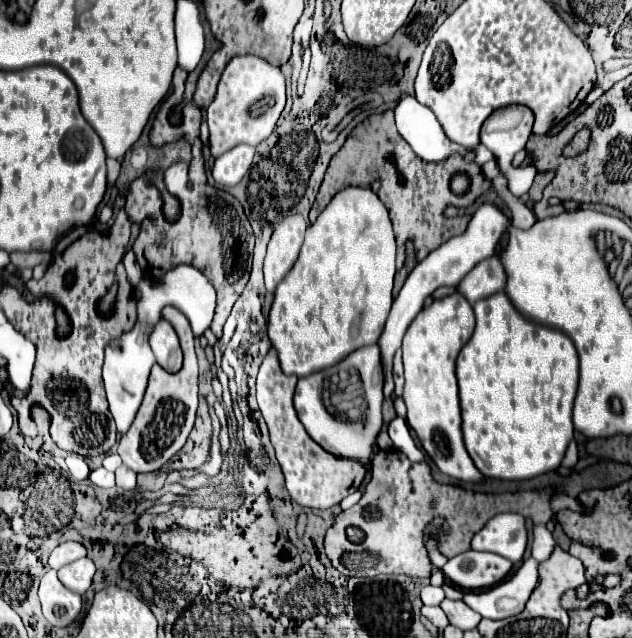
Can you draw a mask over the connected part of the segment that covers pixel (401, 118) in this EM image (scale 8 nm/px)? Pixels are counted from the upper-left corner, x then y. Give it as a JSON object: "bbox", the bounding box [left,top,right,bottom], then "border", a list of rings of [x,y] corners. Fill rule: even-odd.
{"bbox":[395,97,493,163],"border":[[[401,97],[401,101],[395,107],[395,121],[397,121],[397,129],[399,129],[401,137],[411,145],[411,149],[417,153],[417,157],[421,157],[427,163],[441,163],[441,161],[447,161],[453,155],[459,155],[459,157],[465,159],[467,153],[475,155],[473,157],[475,163],[485,163],[485,161],[493,159],[493,153],[485,145],[477,145],[475,149],[465,149],[465,147],[449,141],[449,137],[439,127],[439,121],[433,115],[433,111],[425,105],[421,105],[415,97]]]}

